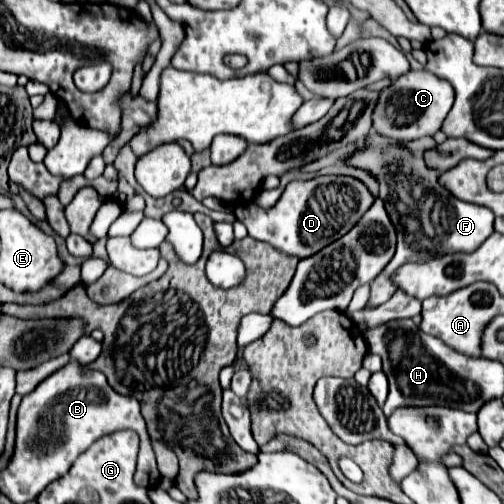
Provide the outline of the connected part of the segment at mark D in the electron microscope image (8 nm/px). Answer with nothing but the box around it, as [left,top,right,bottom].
[234,176,374,258]

